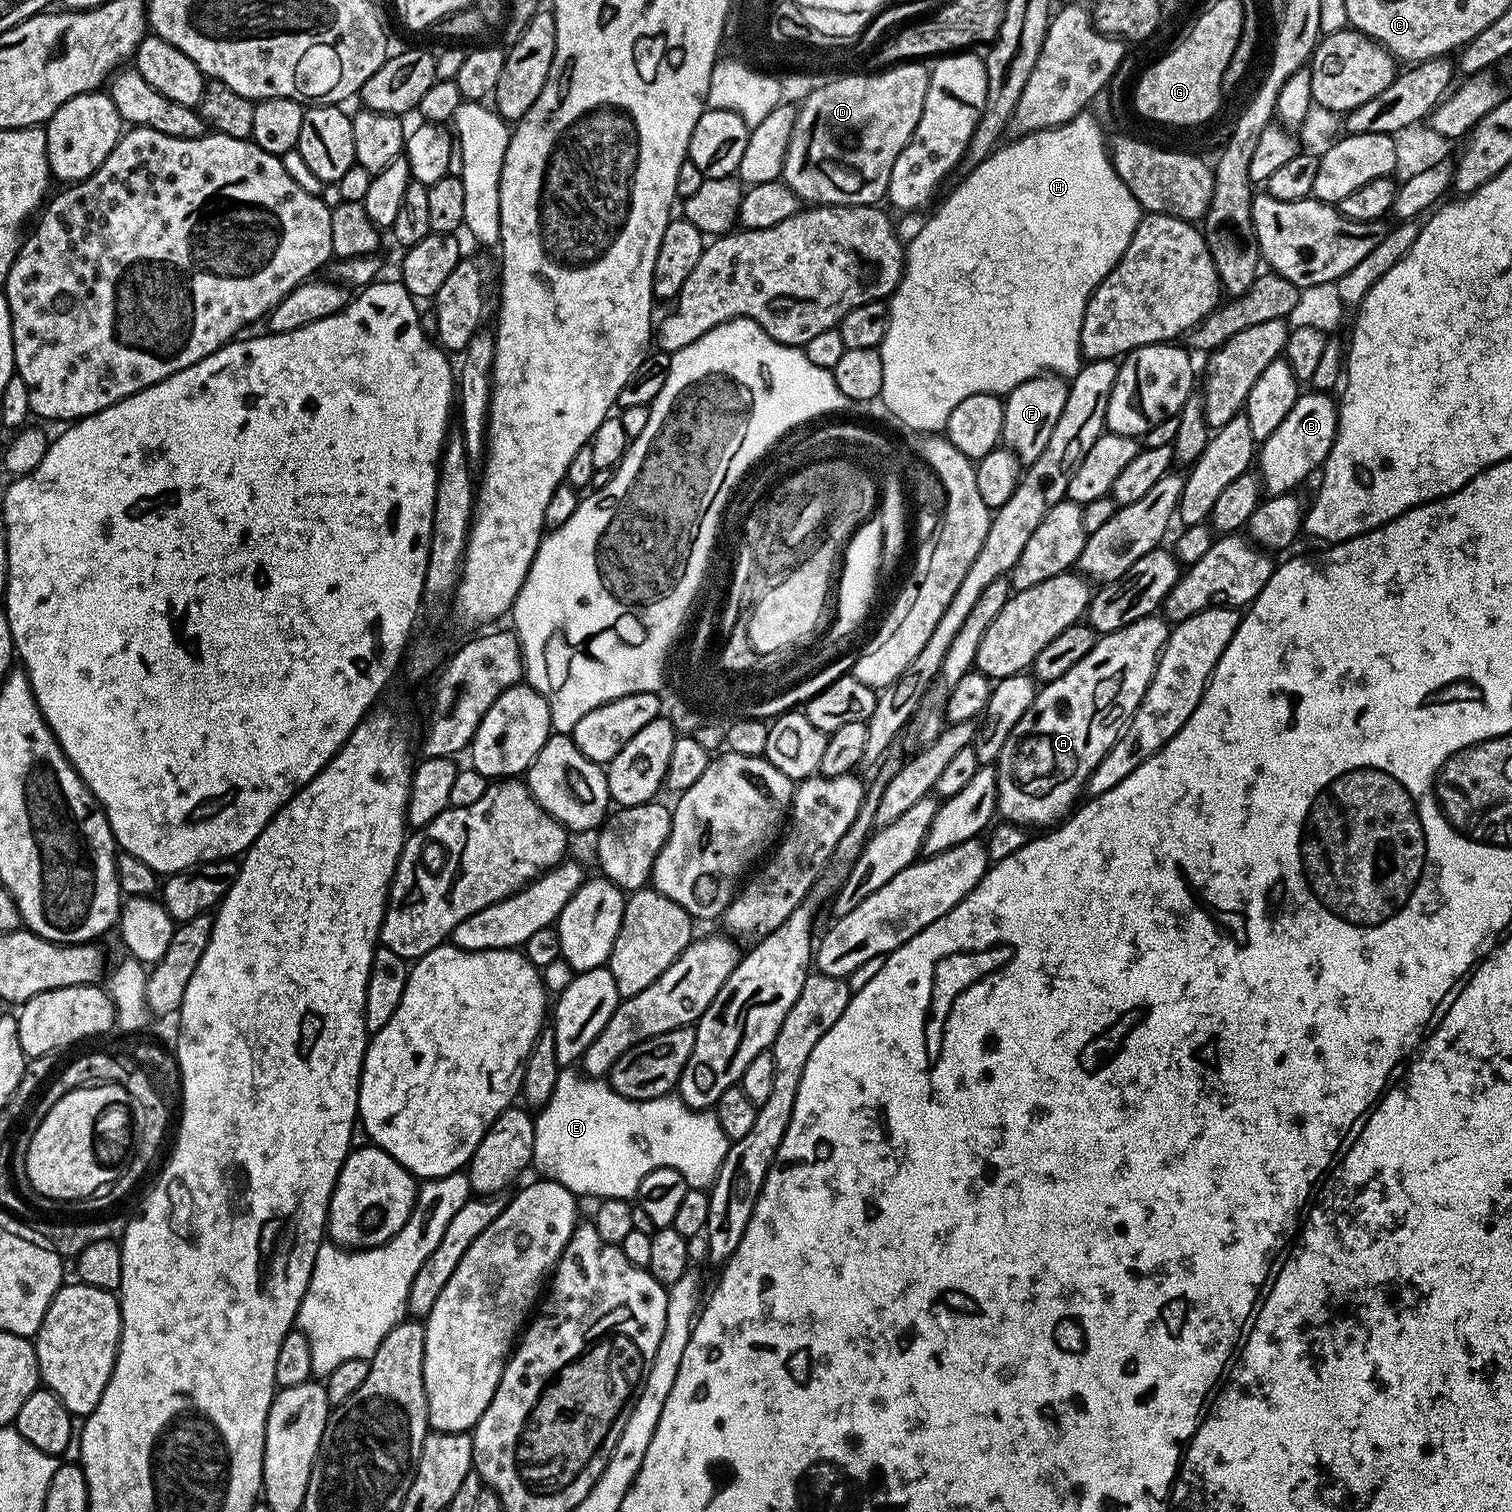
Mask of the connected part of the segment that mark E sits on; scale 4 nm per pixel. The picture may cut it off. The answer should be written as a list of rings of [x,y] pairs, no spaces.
[[[572,1066],[561,1067],[560,1073],[558,1074],[558,1082],[554,1086],[554,1094],[545,1102],[543,1108],[539,1109],[535,1121],[532,1164],[535,1165],[535,1167],[540,1167],[539,1175],[541,1177],[556,1180],[562,1186],[566,1186],[566,1190],[573,1192],[577,1198],[584,1198],[584,1195],[588,1195],[605,1200],[609,1200],[610,1198],[628,1200],[629,1198],[635,1197],[637,1190],[640,1189],[642,1178],[646,1178],[646,1174],[650,1174],[659,1168],[673,1168],[674,1170],[678,1170],[686,1178],[689,1188],[707,1189],[712,1181],[716,1179],[716,1175],[720,1173],[720,1167],[730,1147],[730,1142],[726,1138],[722,1126],[718,1126],[718,1118],[716,1117],[715,1111],[692,1108],[689,1104],[684,1103],[679,1095],[676,1094],[659,1096],[653,1100],[631,1100],[615,1092],[607,1079],[586,1076],[583,1071],[577,1070]]]

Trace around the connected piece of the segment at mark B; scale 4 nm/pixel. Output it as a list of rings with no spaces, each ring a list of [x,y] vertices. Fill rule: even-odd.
[[[1315,390],[1305,391],[1290,406],[1290,414],[1282,418],[1278,430],[1262,441],[1258,448],[1258,475],[1268,496],[1281,496],[1296,487],[1323,465],[1336,440],[1338,404],[1331,395]]]

